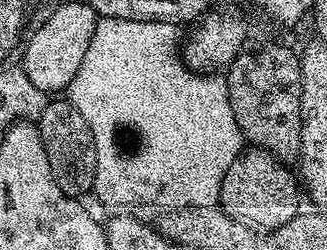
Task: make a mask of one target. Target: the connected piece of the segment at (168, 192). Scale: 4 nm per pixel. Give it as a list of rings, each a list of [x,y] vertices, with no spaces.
[[[100,18],[95,25],[93,41],[89,41],[89,50],[81,61],[81,69],[73,77],[69,88],[72,105],[85,117],[85,125],[93,133],[95,142],[95,185],[93,195],[111,209],[139,209],[135,207],[163,207],[162,209],[191,209],[213,207],[219,202],[221,181],[225,181],[225,173],[229,173],[229,165],[238,159],[245,147],[243,135],[239,132],[237,121],[233,117],[233,109],[229,105],[227,80],[219,73],[200,73],[190,71],[181,55],[180,28],[173,23],[165,23],[154,19],[105,19]]]

